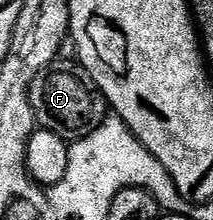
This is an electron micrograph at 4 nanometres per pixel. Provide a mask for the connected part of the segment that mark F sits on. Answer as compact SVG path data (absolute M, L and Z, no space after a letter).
M56 59L44 67L31 83L30 97L36 122L68 143L97 131L109 116L107 96L75 59Z

